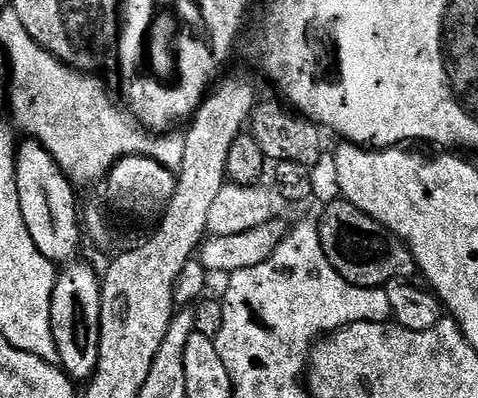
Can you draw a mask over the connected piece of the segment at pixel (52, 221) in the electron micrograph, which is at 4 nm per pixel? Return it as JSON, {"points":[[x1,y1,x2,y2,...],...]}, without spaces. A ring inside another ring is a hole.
{"points":[[34,139,24,140,16,154,16,185,22,218,34,238,34,246,53,262,72,260,80,252,82,243,82,212,76,209,76,192,69,173,61,168,56,157]]}

